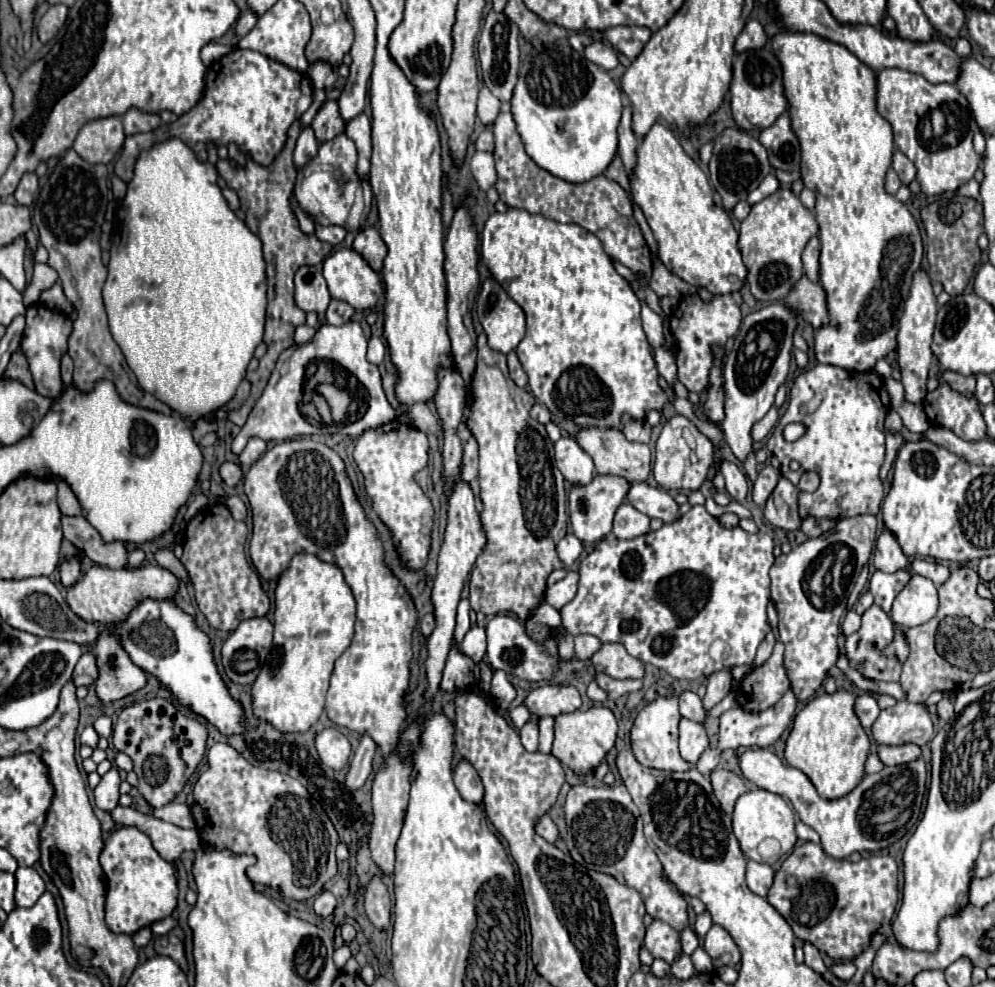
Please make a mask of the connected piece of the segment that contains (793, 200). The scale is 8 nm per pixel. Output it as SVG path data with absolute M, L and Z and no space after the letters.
M779 189L767 199L755 203L739 229L739 251L747 267L747 285L757 301L781 301L789 295L803 275L801 253L807 241L819 231L815 215L805 209L797 195L789 189Z

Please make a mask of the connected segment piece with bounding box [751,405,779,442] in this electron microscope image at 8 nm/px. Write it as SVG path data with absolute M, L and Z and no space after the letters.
M774 405L764 416L764 418L753 426L751 431L752 438L754 439L753 441L759 442L762 441L762 439L766 438L769 435L770 430L772 430L772 428L775 426L778 420L778 408Z

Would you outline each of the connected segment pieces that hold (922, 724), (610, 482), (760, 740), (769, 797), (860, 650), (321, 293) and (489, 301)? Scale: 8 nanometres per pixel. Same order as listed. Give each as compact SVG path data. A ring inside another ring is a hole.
M901 699L897 705L879 713L871 733L879 745L915 743L923 747L933 737L933 723L923 703Z
M595 475L595 479L589 485L575 485L573 491L569 493L569 519L575 537L585 543L595 543L605 535L609 535L613 527L613 515L617 507L625 501L627 491L629 491L629 481L611 475Z
M787 691L777 705L773 705L771 709L761 711L761 713L749 713L749 711L745 711L745 709L741 709L741 707L735 707L735 709L725 711L725 713L719 717L719 719L721 719L719 745L717 745L715 749L711 749L711 751L705 751L705 753L699 757L699 761L697 761L697 765L695 765L697 771L703 773L703 775L709 775L709 773L717 767L721 751L723 751L723 749L729 749L729 747L731 747L731 749L751 747L751 745L755 745L755 747L771 747L771 745L783 735L783 731L789 727L793 715L795 715L795 707L797 707L797 699L795 699L795 695L793 695L791 691Z
M765 789L747 791L745 795L741 795L741 799L737 799L737 805L735 805L735 811L733 811L733 831L735 831L735 837L737 837L739 845L741 845L741 851L749 859L755 859L759 863L769 863L769 865L773 865L779 857L787 855L797 843L793 809L787 805L787 801L781 795L765 791ZM769 837L779 843L779 853L775 857L771 857L771 859L763 859L759 855L757 847L759 847L759 843L763 839L769 839Z
M871 605L861 615L859 631L855 631L845 641L845 653L849 657L849 665L855 667L861 675L865 675L867 679L873 679L873 681L899 681L901 665L897 663L897 659L885 659L881 655L881 647L885 647L893 639L893 633L895 633L895 625L893 625L891 617L885 611L881 611L881 607Z
M299 267L295 273L295 303L305 313L323 313L331 301L327 283L317 267Z
M493 279L481 283L477 297L477 317L487 333L487 345L495 351L509 353L525 335L525 313Z

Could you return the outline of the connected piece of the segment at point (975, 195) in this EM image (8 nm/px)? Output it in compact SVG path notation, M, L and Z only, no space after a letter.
M971 179L971 181L967 181L965 185L961 185L961 187L957 189L957 193L959 193L959 195L965 195L965 197L971 197L971 199L979 199L979 183L977 183L975 179Z

